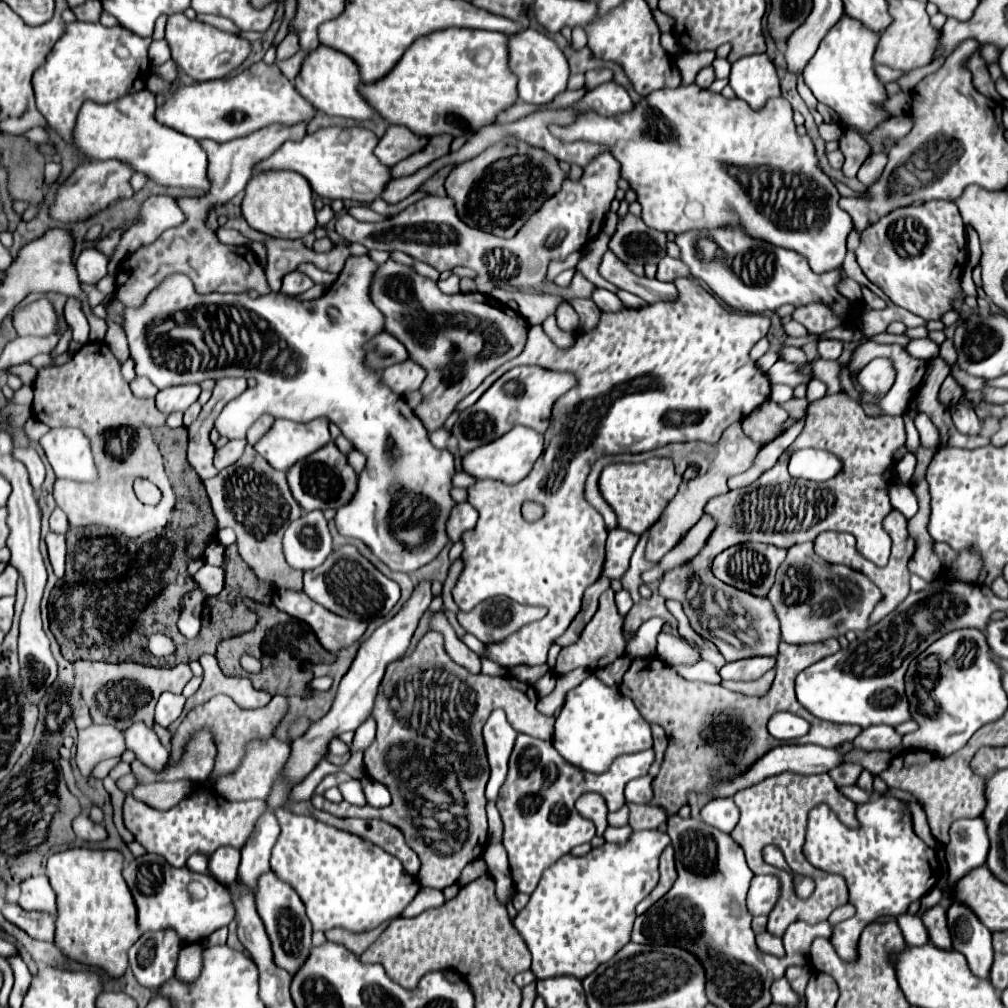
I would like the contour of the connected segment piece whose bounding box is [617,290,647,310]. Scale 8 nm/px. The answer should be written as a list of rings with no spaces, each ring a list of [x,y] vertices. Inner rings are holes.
[[[619,290],[617,296],[619,296],[619,300],[625,304],[625,308],[629,308],[629,310],[641,310],[641,308],[647,306],[639,296],[635,296],[635,294],[631,294],[631,292]]]

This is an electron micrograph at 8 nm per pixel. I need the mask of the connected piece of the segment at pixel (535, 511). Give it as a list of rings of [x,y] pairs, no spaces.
[[[525,502],[523,504],[523,518],[539,520],[541,516],[543,516],[543,506],[539,506],[537,502]]]

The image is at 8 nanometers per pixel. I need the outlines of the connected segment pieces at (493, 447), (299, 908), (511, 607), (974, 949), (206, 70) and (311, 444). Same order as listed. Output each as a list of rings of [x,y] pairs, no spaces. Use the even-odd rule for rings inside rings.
[[[515,426],[499,440],[489,442],[487,446],[481,446],[477,450],[471,450],[463,458],[463,468],[465,468],[465,472],[469,472],[471,476],[475,476],[479,480],[491,478],[491,480],[501,480],[505,484],[517,484],[531,472],[531,468],[533,468],[535,460],[541,456],[541,452],[543,452],[543,434],[539,434],[531,428],[525,428],[525,426]]]
[[[267,872],[259,878],[255,902],[257,902],[257,912],[265,924],[267,936],[271,940],[275,964],[293,976],[295,972],[299,972],[299,968],[311,954],[311,922],[305,916],[305,906],[301,898],[289,884],[279,882],[273,872]]]
[[[495,596],[471,612],[459,612],[459,624],[485,644],[495,644],[515,634],[521,628],[521,622],[535,622],[547,614],[543,606],[525,606],[505,596]]]
[[[953,902],[947,910],[953,948],[961,952],[973,974],[987,978],[993,962],[991,932],[981,924],[977,914],[963,902]]]
[[[185,14],[169,16],[165,40],[169,42],[171,56],[179,64],[179,68],[197,82],[225,78],[231,70],[241,66],[241,62],[251,52],[251,42],[249,40],[245,40],[237,34],[223,32],[223,30],[213,28],[209,24],[203,24],[199,20],[189,20],[189,18],[185,18]]]
[[[327,418],[307,424],[293,420],[275,420],[273,428],[255,444],[255,450],[275,468],[287,472],[295,462],[311,456],[331,440]]]

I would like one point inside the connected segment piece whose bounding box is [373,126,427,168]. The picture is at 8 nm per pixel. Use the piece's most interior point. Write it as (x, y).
(398, 143)

